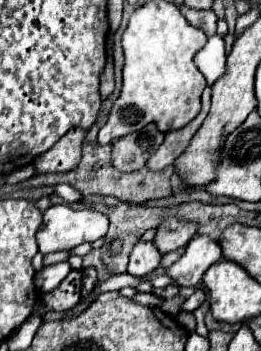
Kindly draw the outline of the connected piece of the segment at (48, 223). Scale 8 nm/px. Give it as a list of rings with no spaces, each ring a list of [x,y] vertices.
[[[52,205],[44,211],[44,223],[36,233],[40,253],[70,251],[80,243],[92,243],[108,231],[108,217],[92,209]]]

